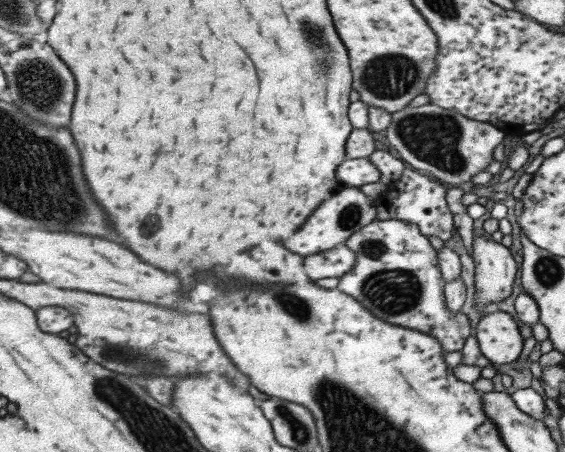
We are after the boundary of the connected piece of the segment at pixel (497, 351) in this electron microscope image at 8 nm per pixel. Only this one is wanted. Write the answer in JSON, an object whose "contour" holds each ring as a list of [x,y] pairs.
{"contour":[[[506,312],[480,315],[473,335],[480,353],[494,365],[515,362],[522,347],[517,325]]]}

